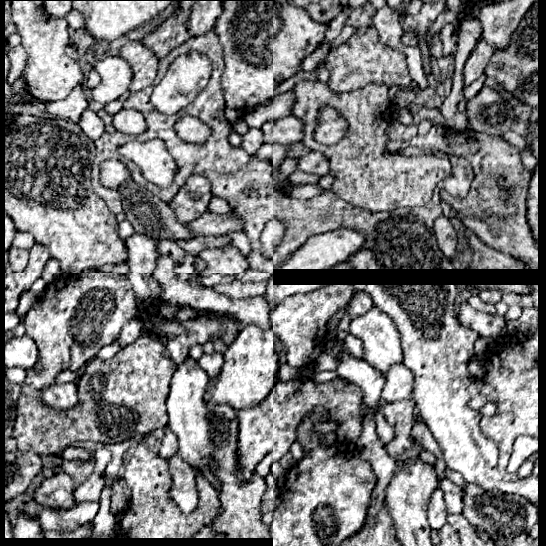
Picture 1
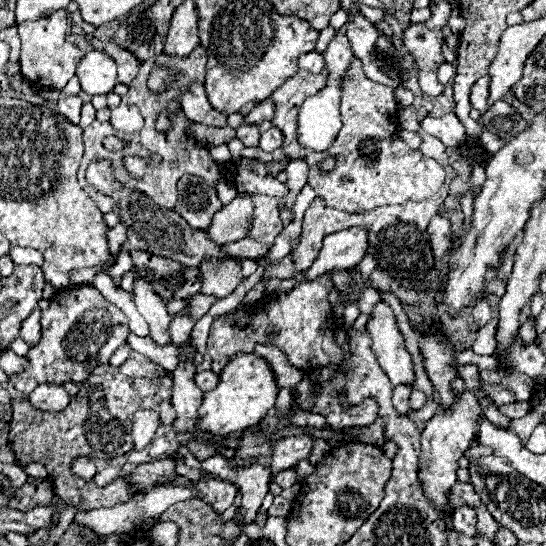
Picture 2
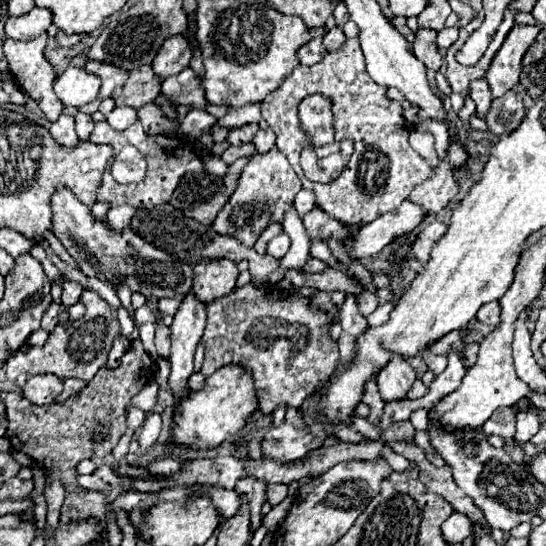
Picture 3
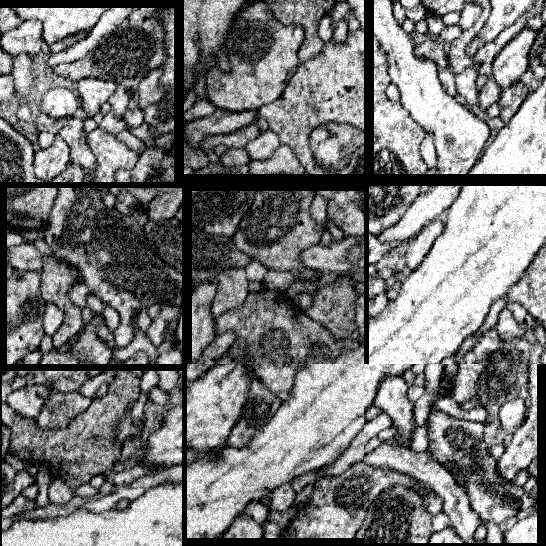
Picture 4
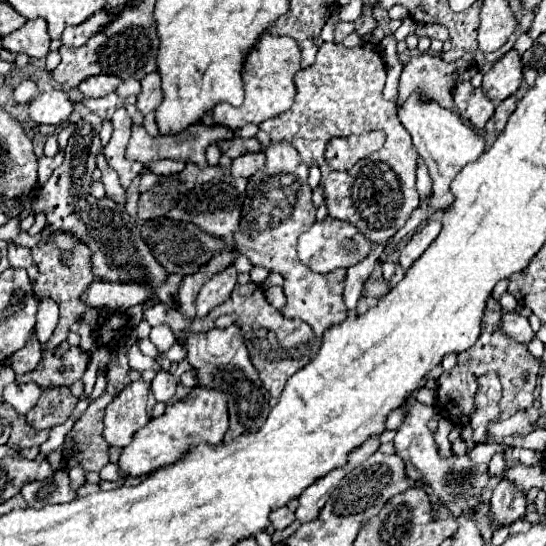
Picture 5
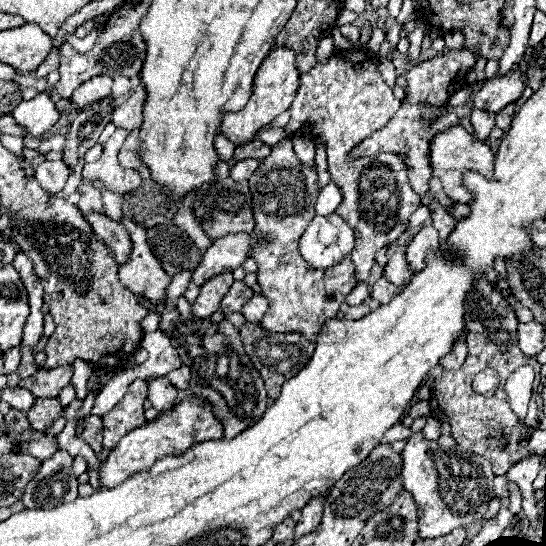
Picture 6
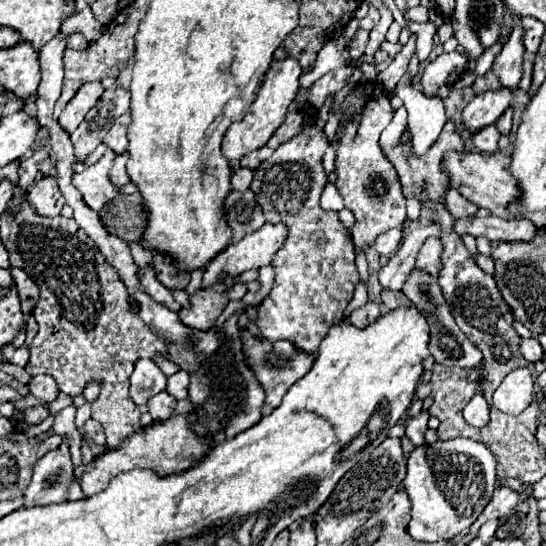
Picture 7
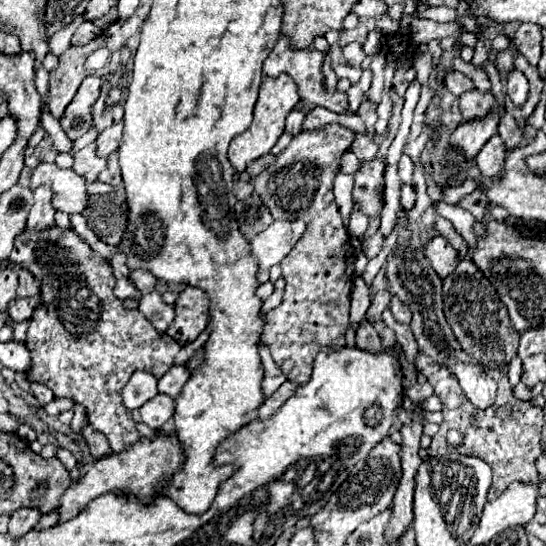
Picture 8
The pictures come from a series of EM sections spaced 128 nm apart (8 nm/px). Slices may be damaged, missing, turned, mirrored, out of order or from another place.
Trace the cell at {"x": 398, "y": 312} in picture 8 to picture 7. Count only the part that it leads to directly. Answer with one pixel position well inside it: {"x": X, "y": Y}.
{"x": 393, "y": 301}

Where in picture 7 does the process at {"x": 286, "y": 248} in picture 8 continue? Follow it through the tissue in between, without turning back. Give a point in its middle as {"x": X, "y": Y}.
{"x": 256, "y": 251}

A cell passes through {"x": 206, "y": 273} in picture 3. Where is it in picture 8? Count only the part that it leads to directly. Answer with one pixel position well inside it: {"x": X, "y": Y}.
{"x": 192, "y": 307}

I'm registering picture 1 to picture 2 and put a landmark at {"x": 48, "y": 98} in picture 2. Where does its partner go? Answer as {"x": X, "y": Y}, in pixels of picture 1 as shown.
{"x": 50, "y": 112}

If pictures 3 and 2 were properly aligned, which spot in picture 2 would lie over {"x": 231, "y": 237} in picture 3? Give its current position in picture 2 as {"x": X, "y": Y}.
{"x": 234, "y": 245}

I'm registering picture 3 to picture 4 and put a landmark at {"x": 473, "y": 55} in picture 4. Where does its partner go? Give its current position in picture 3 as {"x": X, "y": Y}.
{"x": 465, "y": 67}

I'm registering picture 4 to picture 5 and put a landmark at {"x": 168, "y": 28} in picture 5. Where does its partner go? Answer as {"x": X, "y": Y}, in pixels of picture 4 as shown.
{"x": 159, "y": 36}

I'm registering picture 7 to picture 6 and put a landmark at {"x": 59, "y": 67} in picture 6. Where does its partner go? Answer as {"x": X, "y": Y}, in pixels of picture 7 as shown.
{"x": 57, "y": 75}

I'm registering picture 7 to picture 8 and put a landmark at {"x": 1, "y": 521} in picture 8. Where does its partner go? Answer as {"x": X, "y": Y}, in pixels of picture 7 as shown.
{"x": 6, "y": 510}

